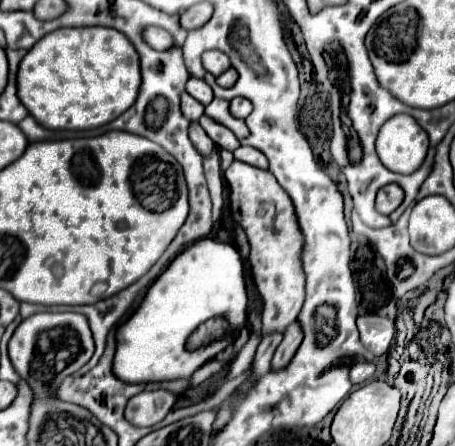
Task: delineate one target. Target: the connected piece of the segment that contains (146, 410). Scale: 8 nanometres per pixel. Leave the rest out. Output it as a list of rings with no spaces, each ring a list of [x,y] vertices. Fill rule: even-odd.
[[[166,389],[156,391],[142,391],[140,395],[134,395],[126,405],[126,419],[134,427],[152,427],[160,423],[166,413],[176,403],[176,395]]]

